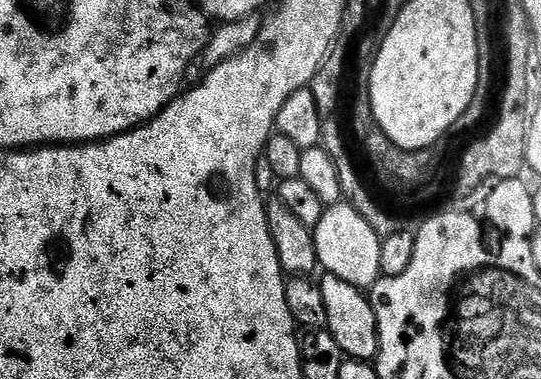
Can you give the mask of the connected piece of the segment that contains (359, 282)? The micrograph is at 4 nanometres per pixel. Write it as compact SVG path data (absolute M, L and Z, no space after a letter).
M348 203L327 205L324 215L320 215L320 223L313 227L316 255L321 268L329 276L344 279L344 283L352 283L357 289L369 290L370 286L382 276L380 271L380 247L382 238L368 227L368 219L360 215Z

